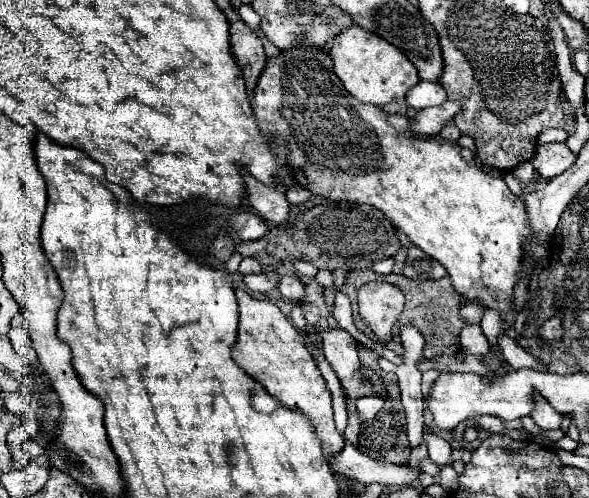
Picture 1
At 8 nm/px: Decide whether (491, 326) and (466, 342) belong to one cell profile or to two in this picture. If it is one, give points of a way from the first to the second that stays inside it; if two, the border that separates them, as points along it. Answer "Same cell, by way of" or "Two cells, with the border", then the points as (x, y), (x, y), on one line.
Two cells, with the border (480, 325), (483, 334), (485, 334), (486, 336), (486, 339), (489, 339), (492, 351)

